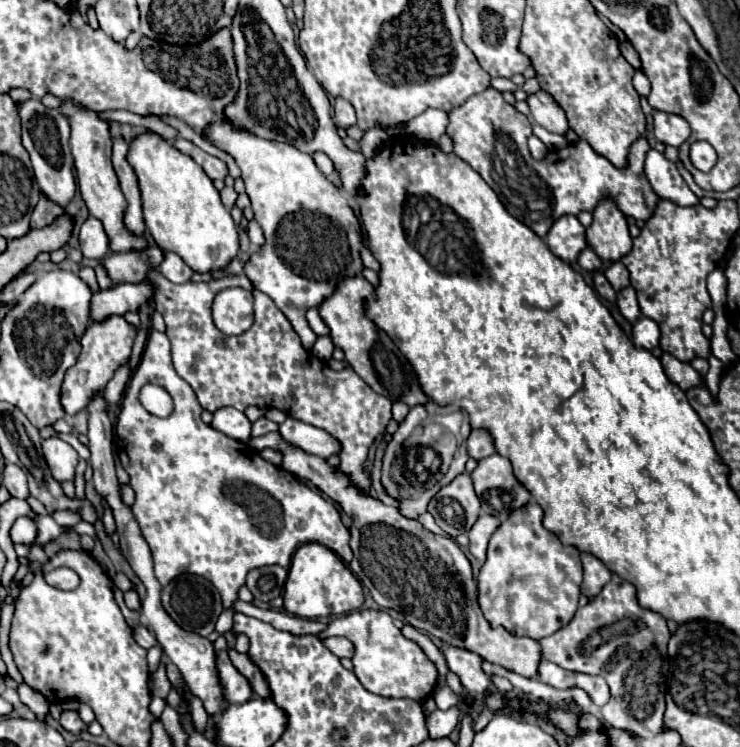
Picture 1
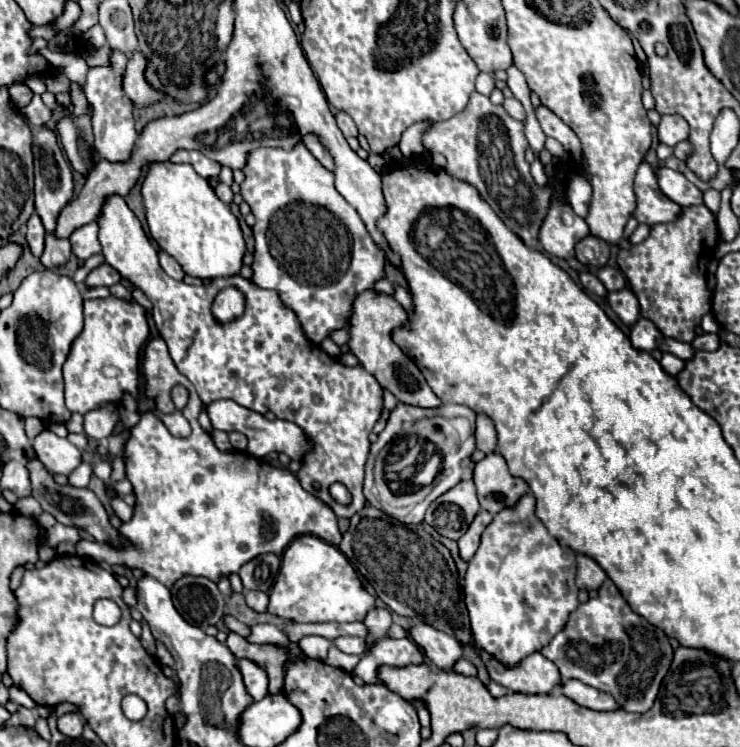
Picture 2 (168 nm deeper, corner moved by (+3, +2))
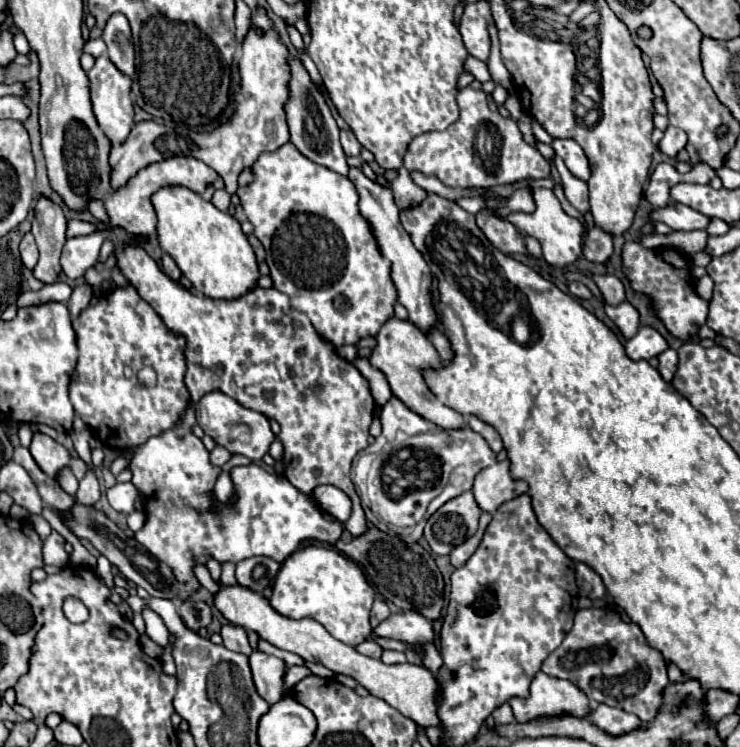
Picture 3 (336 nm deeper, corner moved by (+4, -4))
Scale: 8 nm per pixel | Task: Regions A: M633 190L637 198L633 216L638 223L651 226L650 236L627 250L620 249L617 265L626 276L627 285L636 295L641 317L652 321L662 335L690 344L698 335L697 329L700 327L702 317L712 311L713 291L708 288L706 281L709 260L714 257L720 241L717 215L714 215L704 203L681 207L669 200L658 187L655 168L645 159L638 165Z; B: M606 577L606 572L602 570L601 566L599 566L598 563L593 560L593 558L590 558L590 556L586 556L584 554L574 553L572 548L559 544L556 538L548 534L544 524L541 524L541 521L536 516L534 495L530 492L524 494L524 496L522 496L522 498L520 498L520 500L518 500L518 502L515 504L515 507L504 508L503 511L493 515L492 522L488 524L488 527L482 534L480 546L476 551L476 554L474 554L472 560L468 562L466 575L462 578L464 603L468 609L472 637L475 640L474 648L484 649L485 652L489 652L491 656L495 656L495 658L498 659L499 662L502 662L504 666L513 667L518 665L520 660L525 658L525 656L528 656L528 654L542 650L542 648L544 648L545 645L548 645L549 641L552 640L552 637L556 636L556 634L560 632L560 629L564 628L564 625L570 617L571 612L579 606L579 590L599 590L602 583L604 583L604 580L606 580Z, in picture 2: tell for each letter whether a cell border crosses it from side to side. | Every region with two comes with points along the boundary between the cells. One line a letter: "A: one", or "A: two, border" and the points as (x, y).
A: two, border (681, 207), (674, 219), (654, 223), (651, 226)
B: two, border (577, 553), (575, 555), (575, 583), (579, 589)

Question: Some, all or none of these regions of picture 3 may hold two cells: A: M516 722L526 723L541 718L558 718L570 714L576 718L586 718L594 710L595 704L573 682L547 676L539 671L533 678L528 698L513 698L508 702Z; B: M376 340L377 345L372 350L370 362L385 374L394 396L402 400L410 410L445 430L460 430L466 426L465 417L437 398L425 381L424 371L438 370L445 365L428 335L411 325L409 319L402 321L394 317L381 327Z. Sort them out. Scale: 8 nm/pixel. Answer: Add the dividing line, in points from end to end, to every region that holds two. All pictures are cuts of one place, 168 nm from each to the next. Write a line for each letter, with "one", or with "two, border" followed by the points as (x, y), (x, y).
A: one
B: one

